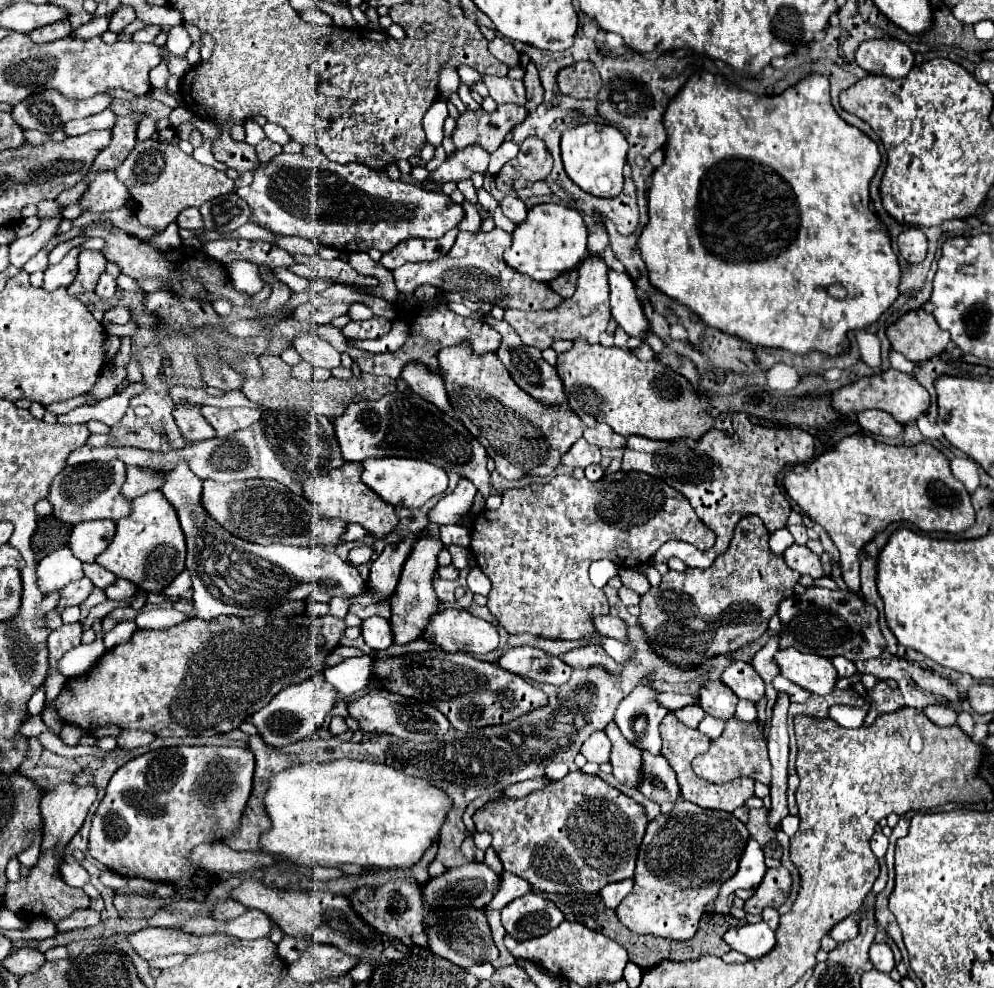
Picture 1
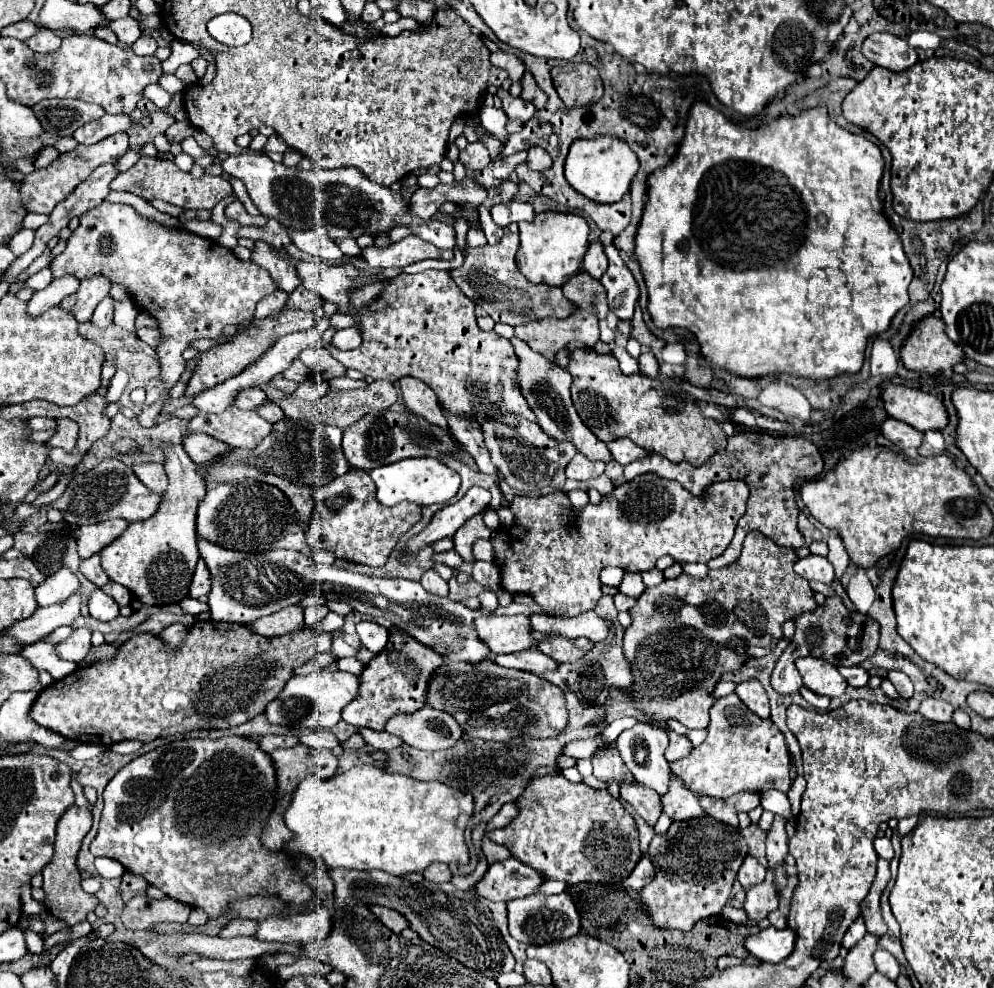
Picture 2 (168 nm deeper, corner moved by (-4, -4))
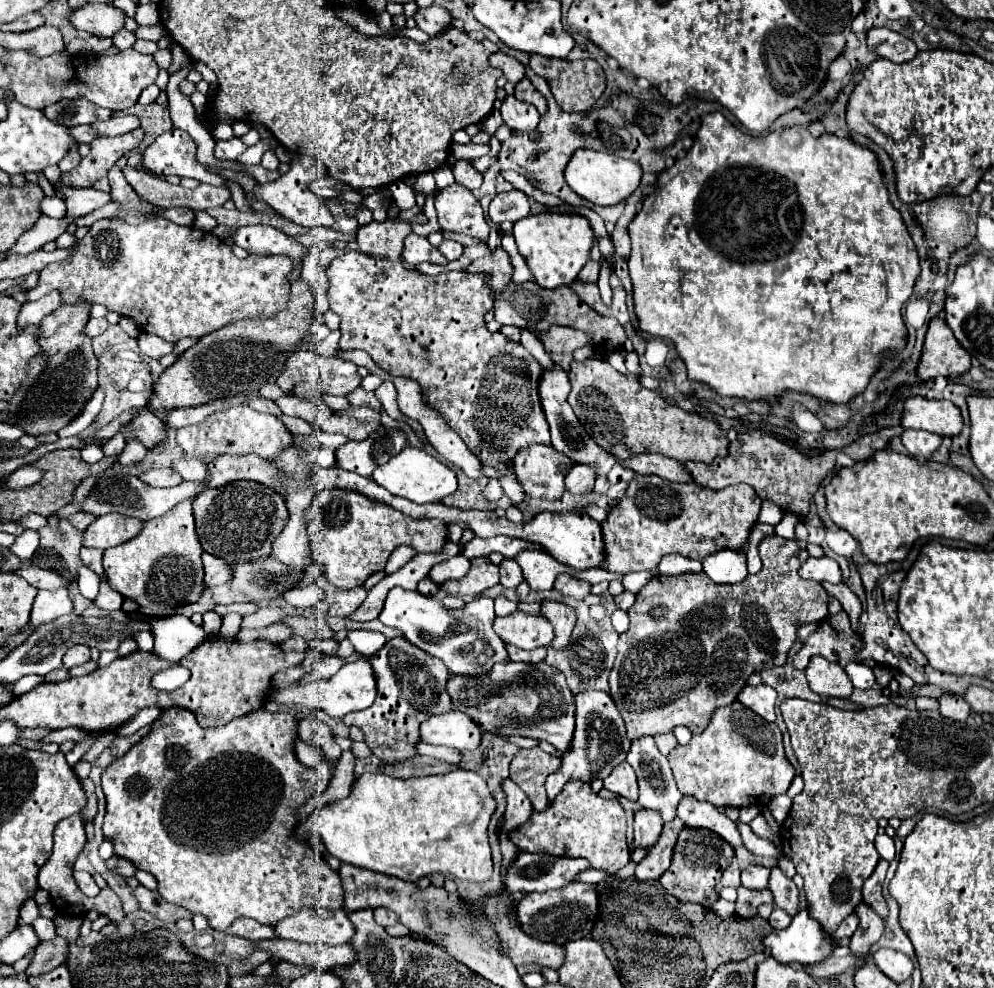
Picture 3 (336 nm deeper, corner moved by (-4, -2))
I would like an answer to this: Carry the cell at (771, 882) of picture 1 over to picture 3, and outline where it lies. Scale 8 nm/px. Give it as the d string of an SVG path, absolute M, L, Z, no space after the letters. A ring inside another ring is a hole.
M741 886L737 889L737 901L735 901L735 913L739 917L755 917L757 907L761 903L773 903L773 895L769 889L745 889Z

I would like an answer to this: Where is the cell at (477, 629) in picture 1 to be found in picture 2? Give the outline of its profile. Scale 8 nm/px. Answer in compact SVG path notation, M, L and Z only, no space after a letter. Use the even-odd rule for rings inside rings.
M513 615L513 617L477 617L475 619L475 631L479 641L483 641L489 649L491 655L505 655L505 653L517 653L517 651L525 651L531 649L535 639L531 637L531 625L529 625L529 617L527 615Z

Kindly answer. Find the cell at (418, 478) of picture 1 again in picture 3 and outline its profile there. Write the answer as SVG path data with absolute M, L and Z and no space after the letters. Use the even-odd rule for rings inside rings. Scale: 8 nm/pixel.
M405 447L399 455L391 457L387 463L379 465L371 477L381 487L385 487L389 493L405 497L413 503L437 503L457 491L457 477L453 473L453 469L417 447Z

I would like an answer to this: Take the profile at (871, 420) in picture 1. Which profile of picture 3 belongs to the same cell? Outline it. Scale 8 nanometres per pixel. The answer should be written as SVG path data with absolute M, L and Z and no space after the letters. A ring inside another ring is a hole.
M903 431L901 441L913 457L925 457L925 459L929 459L941 445L941 437L931 435L929 431Z

